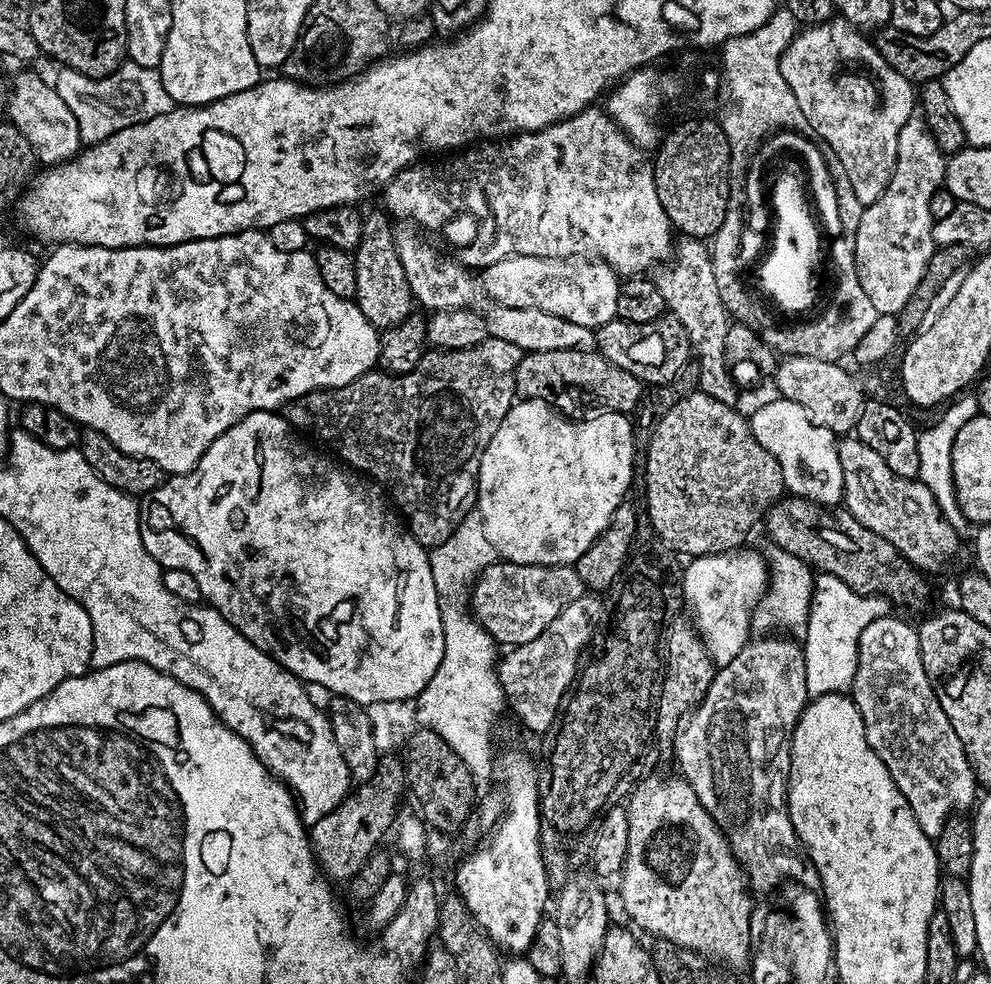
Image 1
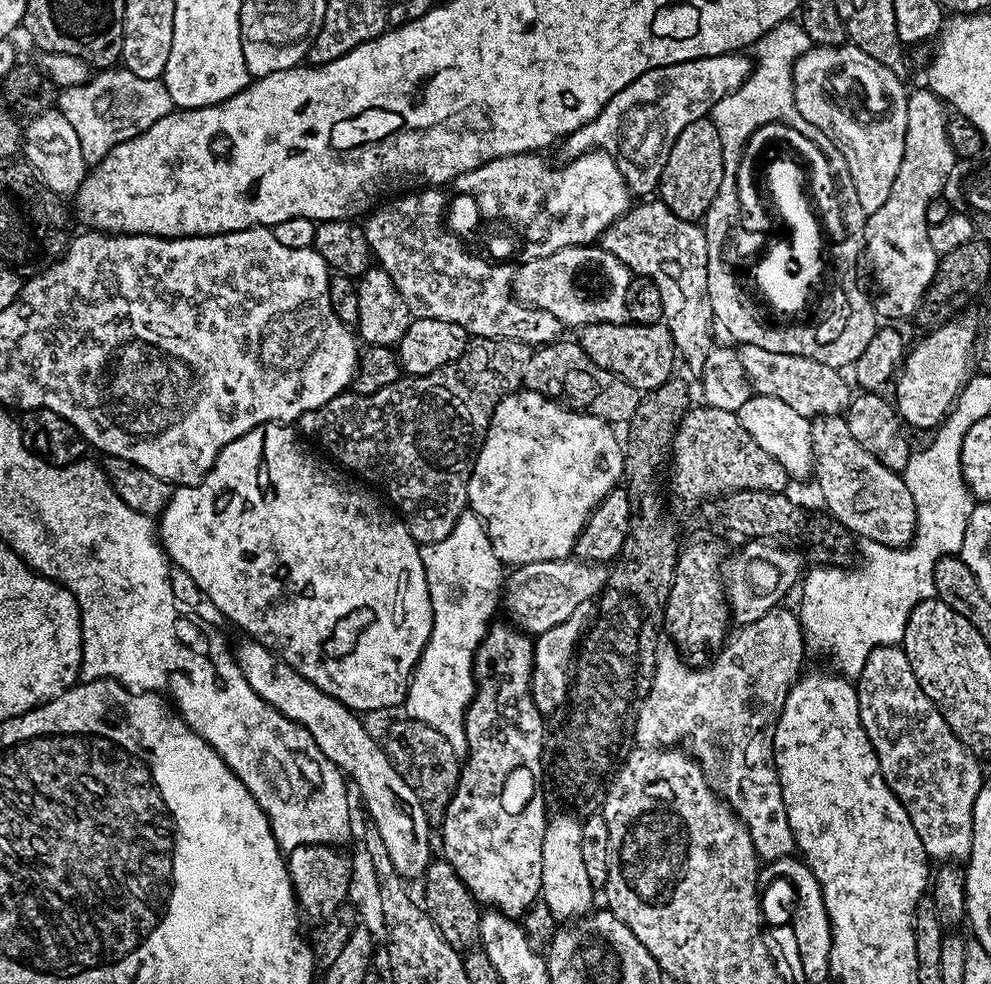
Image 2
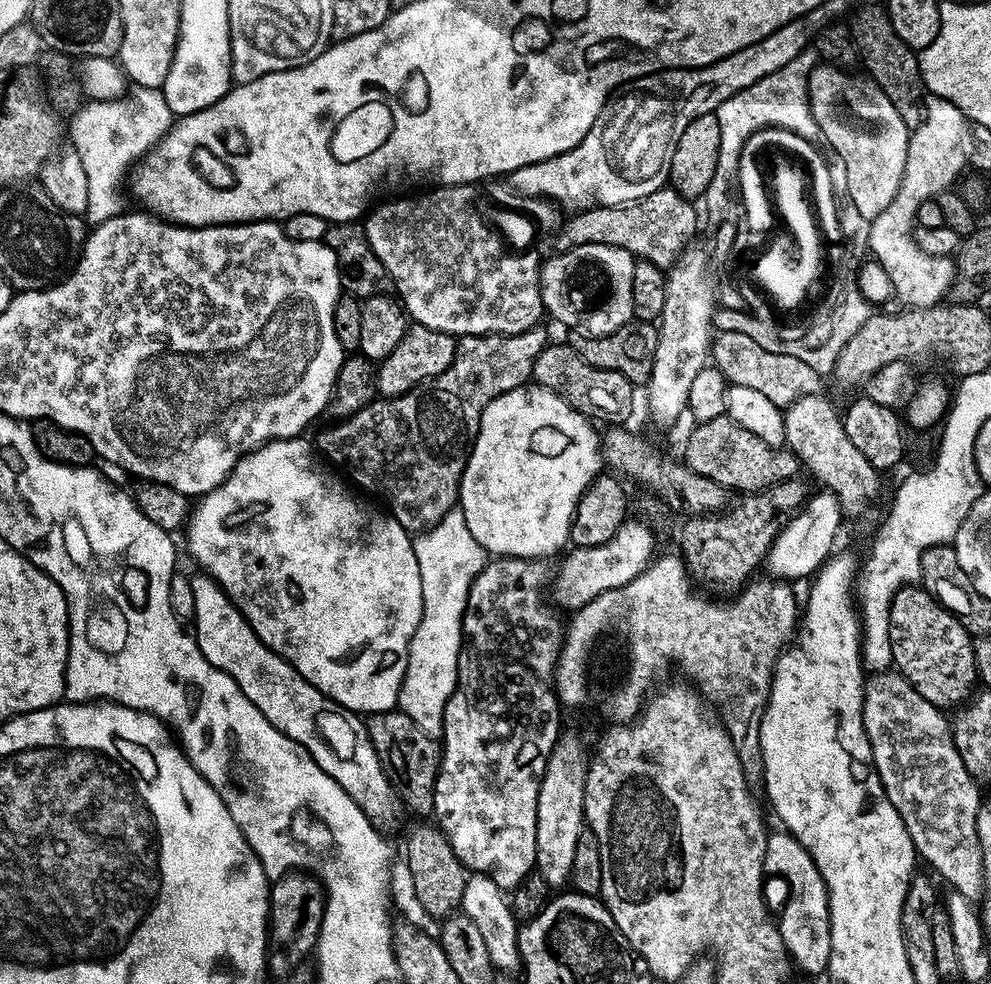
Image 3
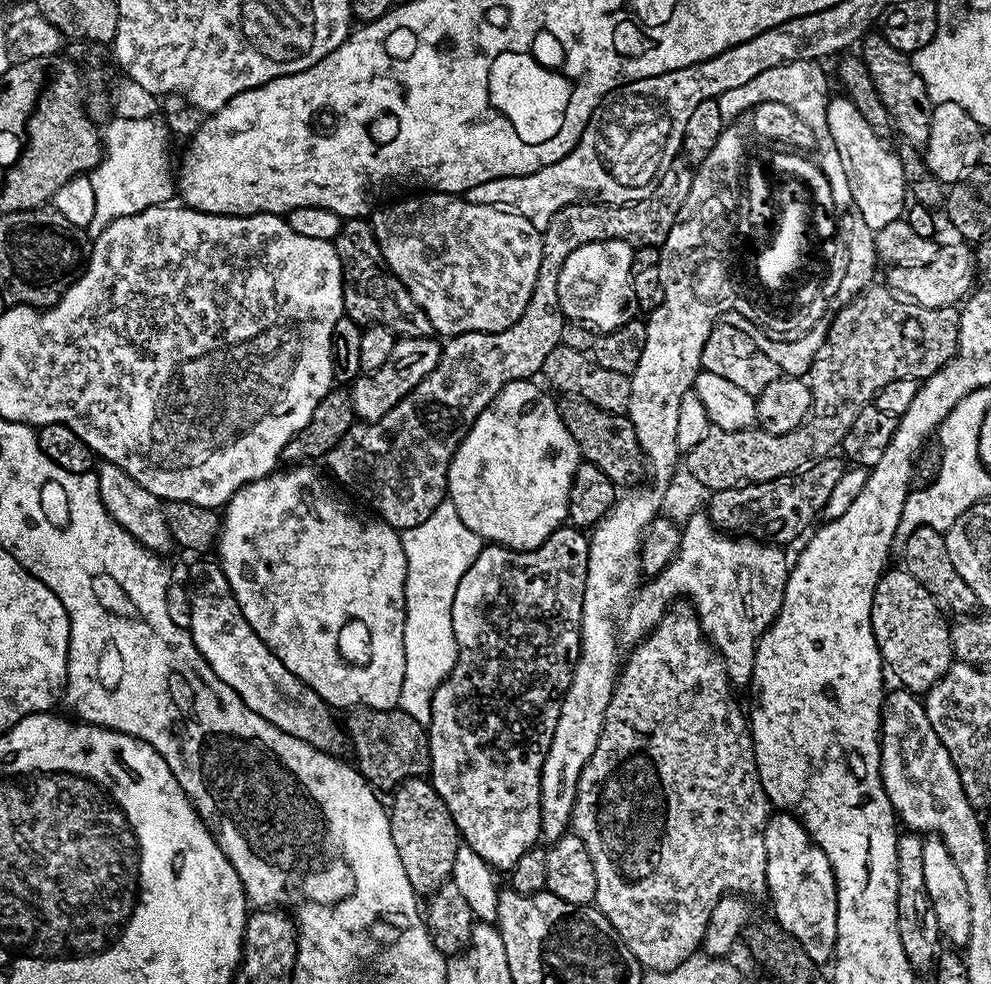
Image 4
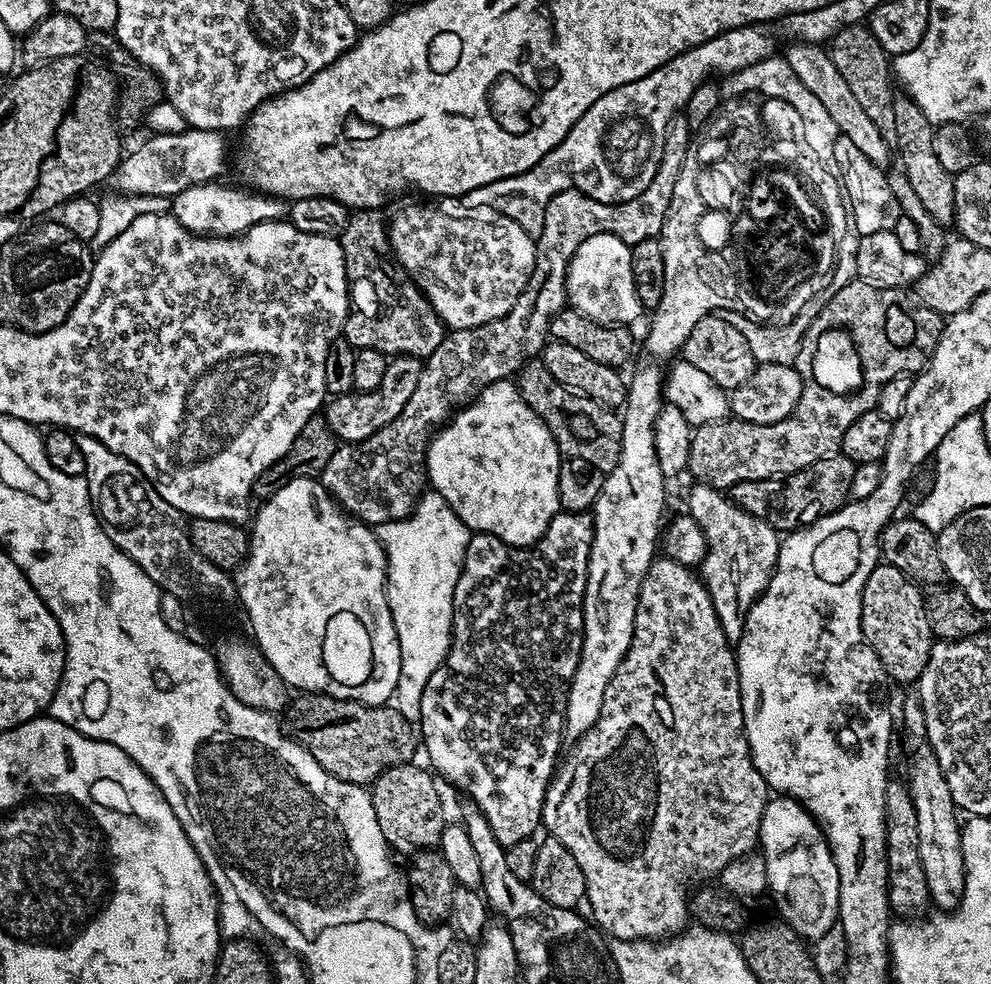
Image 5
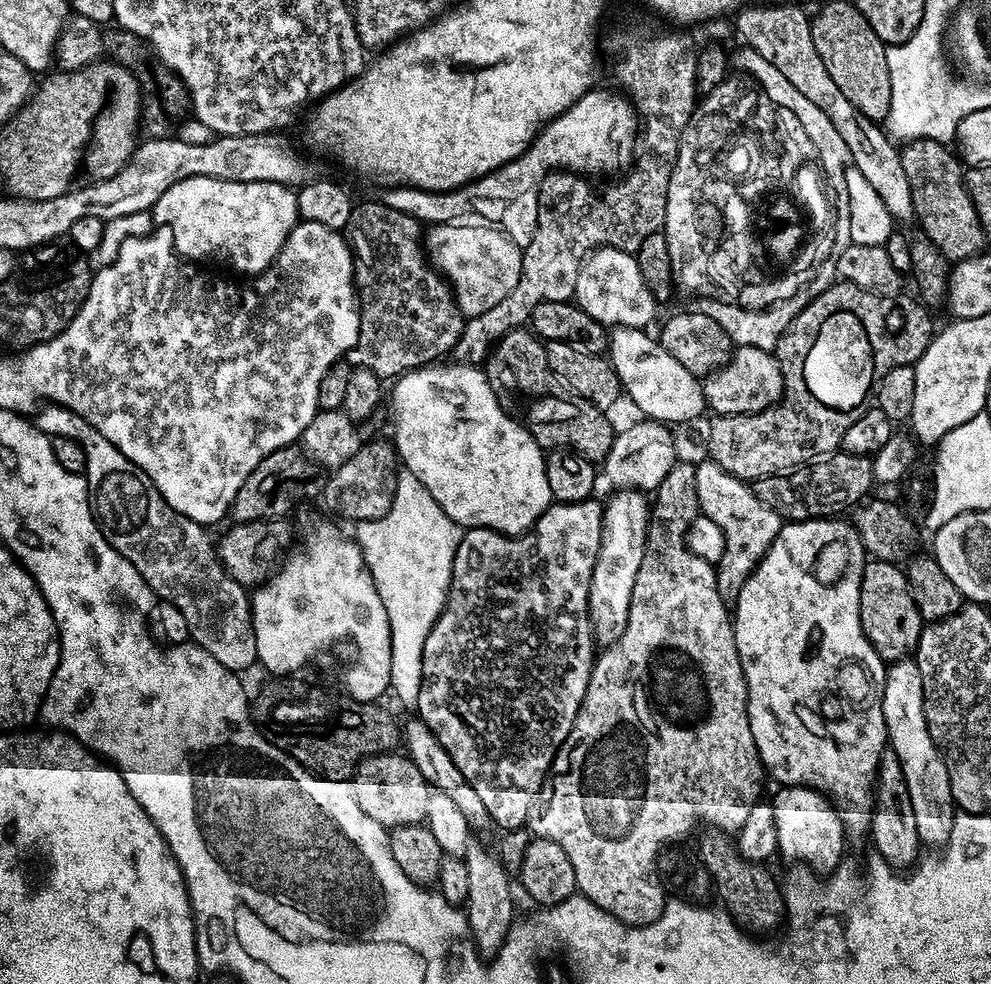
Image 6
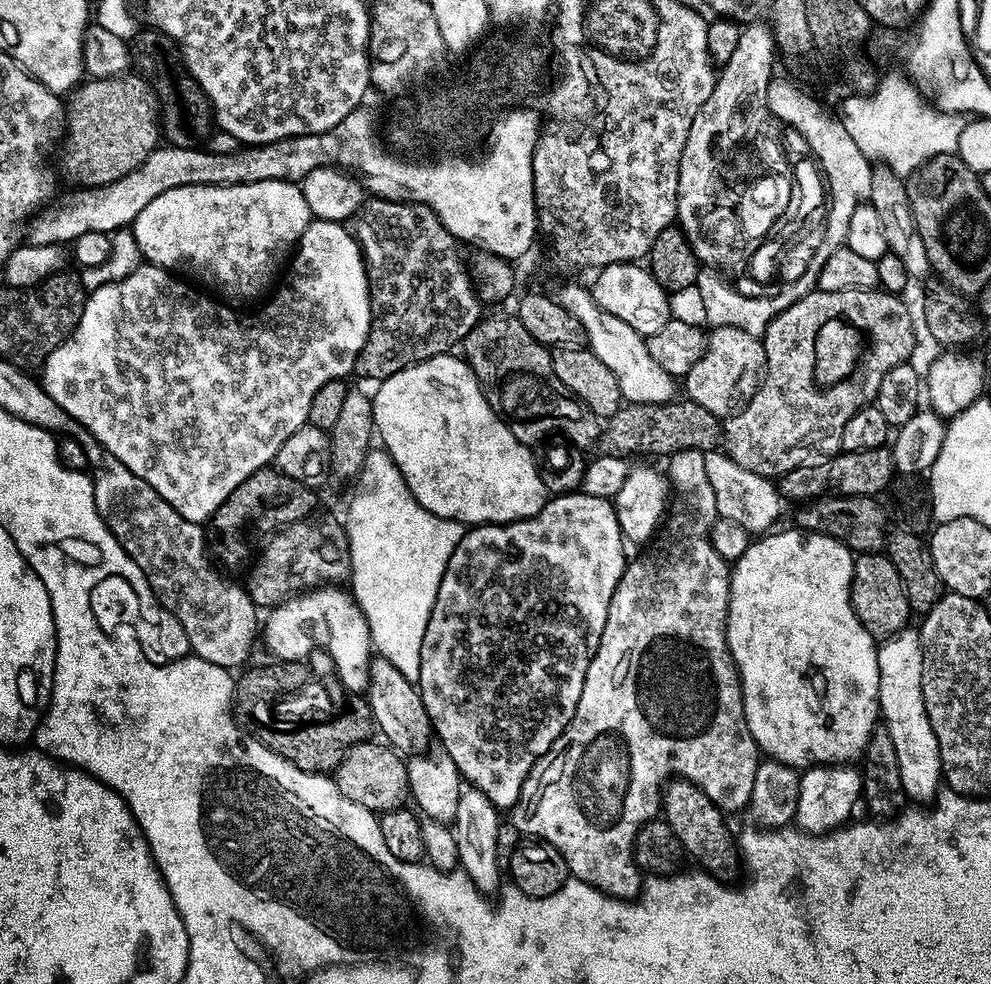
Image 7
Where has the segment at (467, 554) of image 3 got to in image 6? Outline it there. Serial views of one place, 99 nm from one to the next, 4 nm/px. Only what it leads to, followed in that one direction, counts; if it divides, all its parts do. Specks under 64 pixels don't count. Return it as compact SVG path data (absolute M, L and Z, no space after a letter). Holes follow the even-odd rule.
M407 470L399 473L396 489L392 492L392 505L382 518L377 520L361 520L355 525L354 539L359 544L368 572L382 600L390 626L390 646L392 661L390 662L390 692L400 699L400 704L409 710L415 709L418 702L418 690L422 682L422 652L426 646L426 638L434 626L434 622L442 614L444 604L448 600L448 587L452 581L452 563L454 554L460 545L462 529L445 514L438 502L414 474Z

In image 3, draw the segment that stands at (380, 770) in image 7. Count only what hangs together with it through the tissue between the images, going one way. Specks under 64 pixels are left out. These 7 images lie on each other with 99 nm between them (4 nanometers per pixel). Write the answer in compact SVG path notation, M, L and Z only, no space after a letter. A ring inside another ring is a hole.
M428 822L421 824L424 825L408 836L408 876L412 879L412 892L430 915L447 918L460 908L462 890L466 890L468 876L464 864L456 857L439 827L431 823L428 825Z

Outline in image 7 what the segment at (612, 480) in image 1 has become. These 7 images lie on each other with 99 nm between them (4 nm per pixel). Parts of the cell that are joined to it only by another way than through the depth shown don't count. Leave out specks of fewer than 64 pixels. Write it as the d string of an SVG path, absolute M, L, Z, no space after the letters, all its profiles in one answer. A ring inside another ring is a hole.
M445 354L435 356L429 360L418 362L414 366L406 366L406 370L398 370L390 378L379 381L375 385L376 392L372 396L372 422L375 435L381 440L383 451L388 453L388 457L398 466L398 470L406 486L412 491L415 498L430 514L441 516L447 520L456 520L465 526L479 526L482 524L513 524L515 520L525 520L534 514L538 514L544 509L545 500L549 499L550 493L542 486L542 478L536 469L536 458L533 449L522 443L509 430L508 425L501 420L498 413L490 406L490 402L484 396L479 382L472 374L472 368L468 361L456 354Z

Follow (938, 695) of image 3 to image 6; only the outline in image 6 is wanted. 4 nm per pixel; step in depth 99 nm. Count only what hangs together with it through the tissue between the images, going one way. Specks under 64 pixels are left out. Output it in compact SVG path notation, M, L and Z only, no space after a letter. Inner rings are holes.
M869 559L865 563L860 583L860 621L866 638L874 646L881 660L895 662L911 657L915 653L922 631L922 621L918 614L918 606L914 606L912 589L908 586L908 578L903 567L890 560Z

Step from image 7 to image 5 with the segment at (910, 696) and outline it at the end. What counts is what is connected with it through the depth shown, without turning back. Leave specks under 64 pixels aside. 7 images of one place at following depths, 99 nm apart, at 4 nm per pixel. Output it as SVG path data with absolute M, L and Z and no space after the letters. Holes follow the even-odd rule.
M912 698L904 704L904 732L908 735L908 748L912 751L912 757L908 760L908 776L906 775L908 791L912 794L914 810L918 810L918 851L922 857L922 870L926 874L926 886L928 887L928 899L940 910L955 910L960 907L960 899L964 897L964 859L962 858L962 846L960 845L961 821L956 821L958 809L950 794L950 787L943 777L942 768L938 758L928 745L926 736L926 722L922 714L922 706L919 699Z

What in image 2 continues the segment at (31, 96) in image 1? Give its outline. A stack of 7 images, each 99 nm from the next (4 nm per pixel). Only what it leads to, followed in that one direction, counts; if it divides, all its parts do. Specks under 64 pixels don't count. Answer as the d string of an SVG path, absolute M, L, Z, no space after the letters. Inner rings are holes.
M49 110L35 115L27 121L22 132L22 156L39 176L40 181L61 198L71 197L79 190L81 182L90 171L90 166L82 158L82 142L78 142L78 133L74 126L66 122L63 112Z

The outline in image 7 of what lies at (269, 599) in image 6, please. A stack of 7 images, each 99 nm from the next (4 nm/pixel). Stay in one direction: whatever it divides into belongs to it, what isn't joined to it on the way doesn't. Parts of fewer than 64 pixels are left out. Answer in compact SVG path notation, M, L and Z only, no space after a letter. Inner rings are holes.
M321 586L301 592L282 601L262 620L262 642L280 662L300 662L321 644L336 663L340 680L352 691L360 694L368 687L368 665L374 659L372 636L362 610L347 591L340 586Z

